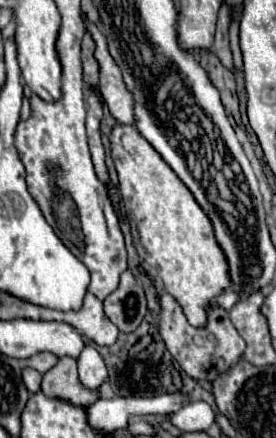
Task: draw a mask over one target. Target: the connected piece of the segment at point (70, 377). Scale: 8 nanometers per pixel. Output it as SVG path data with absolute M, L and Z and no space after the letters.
M69 356L59 358L59 362L43 374L41 390L47 396L59 396L75 406L93 404L101 396L99 390L89 390L81 384L77 376L77 362Z

